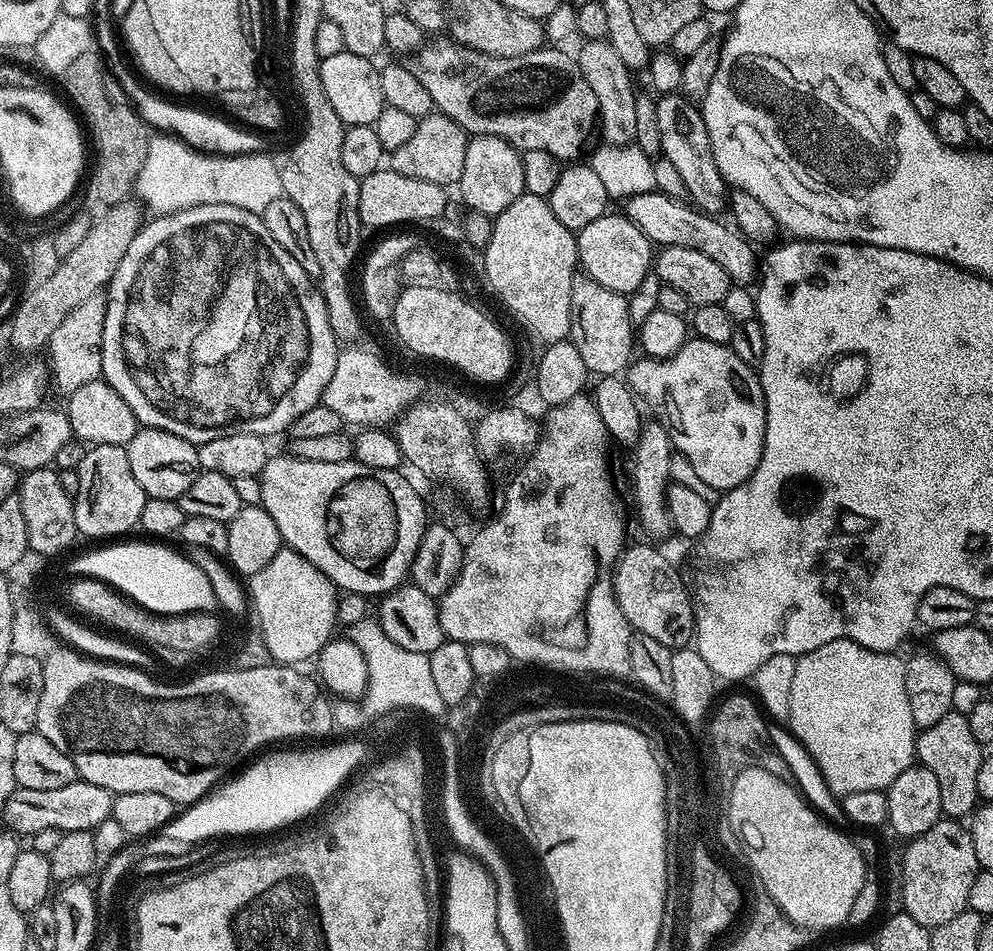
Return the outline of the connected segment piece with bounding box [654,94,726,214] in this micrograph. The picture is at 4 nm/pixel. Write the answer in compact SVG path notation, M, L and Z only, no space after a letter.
M664 94L655 101L656 125L660 135L660 151L662 156L670 160L671 165L678 170L684 183L685 193L691 198L691 203L702 212L720 214L726 208L726 182L720 176L712 150L708 147L708 131L704 125L701 109L690 106L689 101L679 94Z

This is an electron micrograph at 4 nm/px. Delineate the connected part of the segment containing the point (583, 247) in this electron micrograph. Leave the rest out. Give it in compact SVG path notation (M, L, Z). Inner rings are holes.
M605 214L594 218L590 226L581 228L576 236L576 254L581 269L594 282L602 282L606 290L632 293L641 285L654 264L654 245L651 240L630 222L627 215Z

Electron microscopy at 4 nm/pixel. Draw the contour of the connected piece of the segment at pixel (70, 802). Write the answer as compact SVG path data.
M79 778L70 781L66 786L58 786L58 790L26 790L17 787L12 797L3 801L3 823L13 833L25 836L24 838L36 836L38 830L58 830L63 833L74 830L92 832L102 822L112 819L113 799L114 793L110 790Z

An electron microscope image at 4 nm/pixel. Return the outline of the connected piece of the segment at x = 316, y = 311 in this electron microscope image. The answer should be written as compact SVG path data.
M203 204L202 206L194 206L193 208L183 208L177 212L171 212L165 216L156 216L152 218L152 221L145 223L141 227L140 231L136 233L136 237L130 242L130 246L124 250L122 254L122 262L118 262L118 270L114 270L114 278L108 283L106 289L106 303L108 309L106 310L106 322L104 323L104 333L108 335L108 338L102 338L102 340L108 340L110 342L110 336L128 336L128 332L134 332L134 322L144 322L144 332L154 332L154 342L156 342L156 352L162 352L164 356L160 356L160 360L168 362L168 392L166 392L166 400L162 400L162 412L164 410L172 410L172 408L178 408L180 414L182 414L182 422L176 422L178 426L172 426L176 430L176 436L182 432L182 439L187 440L191 444L198 446L198 434L202 430L202 426L214 426L214 424L222 424L224 420L228 418L236 418L240 416L240 434L254 434L255 436L262 436L265 438L272 438L275 432L283 433L294 422L294 418L298 418L298 414L306 414L306 410L310 410L310 406L321 403L324 399L324 391L326 386L330 382L331 376L334 374L334 366L336 365L336 354L338 351L338 341L335 334L332 333L332 327L330 326L330 318L328 317L328 311L324 305L324 298L320 295L320 289L314 283L313 277L306 274L306 270L302 270L302 266L298 266L298 261L294 259L286 250L282 250L282 246L278 246L278 242L274 242L274 238L268 236L268 231L264 225L263 219L257 213L250 210L242 210L238 206L226 206L225 204Z

